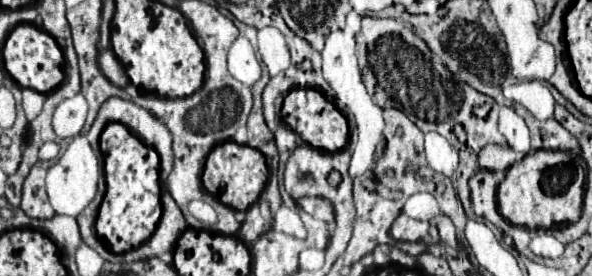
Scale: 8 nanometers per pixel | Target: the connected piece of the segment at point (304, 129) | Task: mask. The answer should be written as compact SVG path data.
M313 88L291 90L285 96L283 110L281 110L281 120L293 132L297 132L305 144L309 144L317 150L323 150L323 152L339 152L345 146L347 136L349 136L345 116L319 90L313 90Z

